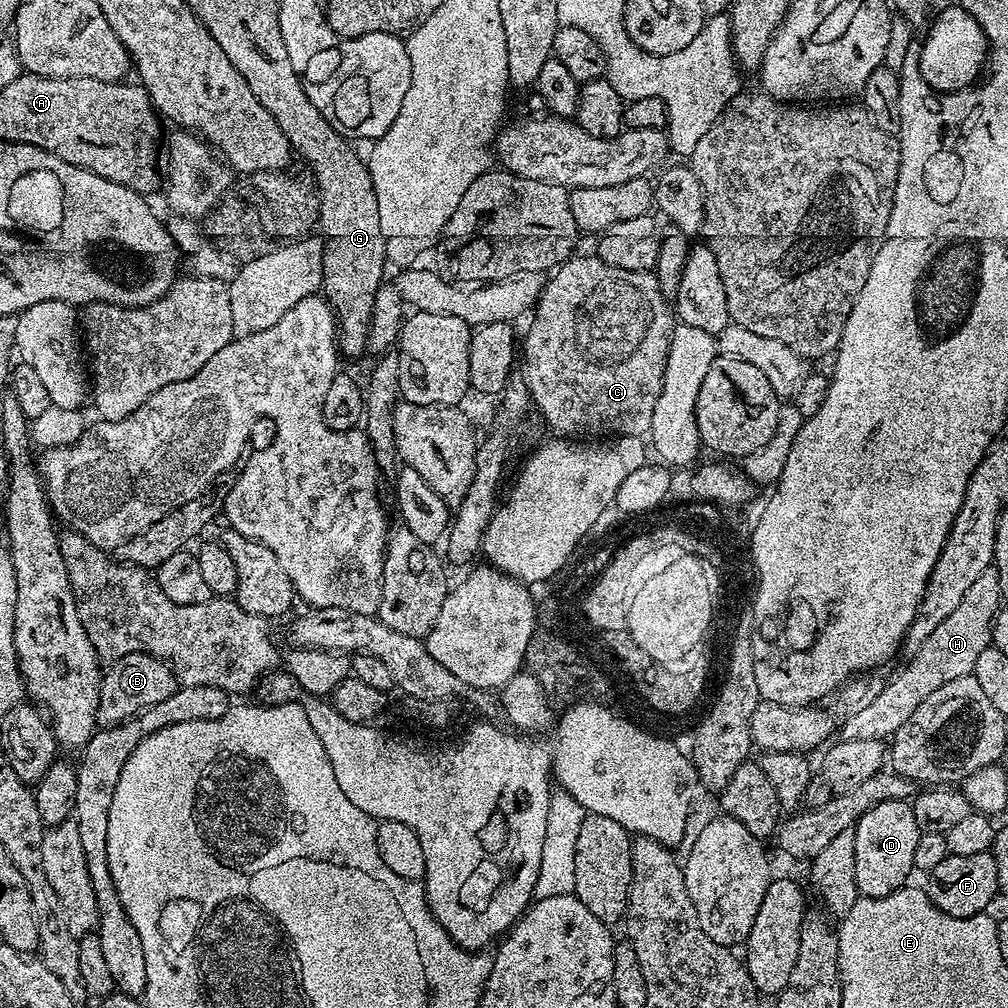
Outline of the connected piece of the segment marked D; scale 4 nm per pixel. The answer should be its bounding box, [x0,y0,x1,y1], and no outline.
[862,800,921,896]

